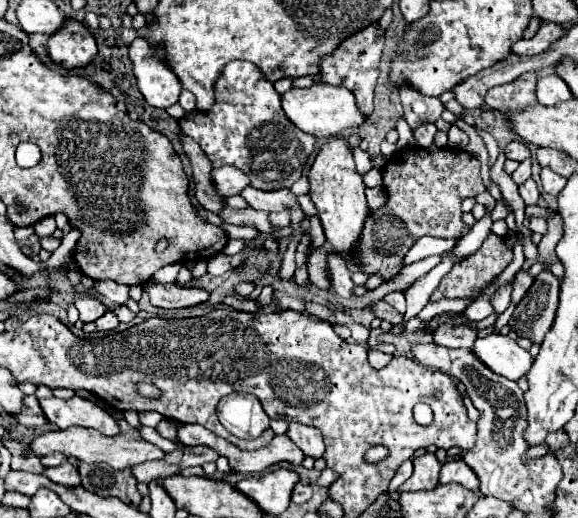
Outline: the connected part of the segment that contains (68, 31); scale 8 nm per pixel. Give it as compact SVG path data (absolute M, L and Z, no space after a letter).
M67 18L63 30L49 36L49 56L67 70L83 68L95 58L95 38L83 22Z

